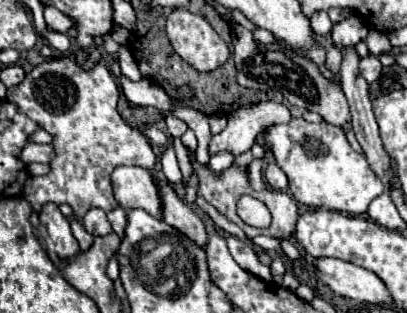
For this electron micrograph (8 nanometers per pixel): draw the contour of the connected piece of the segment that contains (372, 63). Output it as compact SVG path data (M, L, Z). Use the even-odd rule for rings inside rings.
M366 56L366 58L360 60L358 68L360 68L360 74L366 82L374 82L378 78L378 72L382 70L382 64L376 56Z

